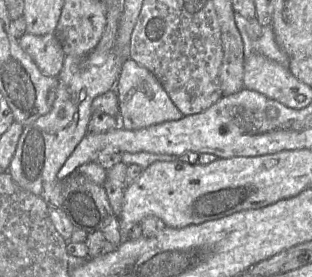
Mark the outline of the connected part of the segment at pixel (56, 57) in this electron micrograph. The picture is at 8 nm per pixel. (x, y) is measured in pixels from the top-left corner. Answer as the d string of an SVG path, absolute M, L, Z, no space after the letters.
M26 32L18 42L43 75L49 77L59 75L66 55L54 33L38 36Z

